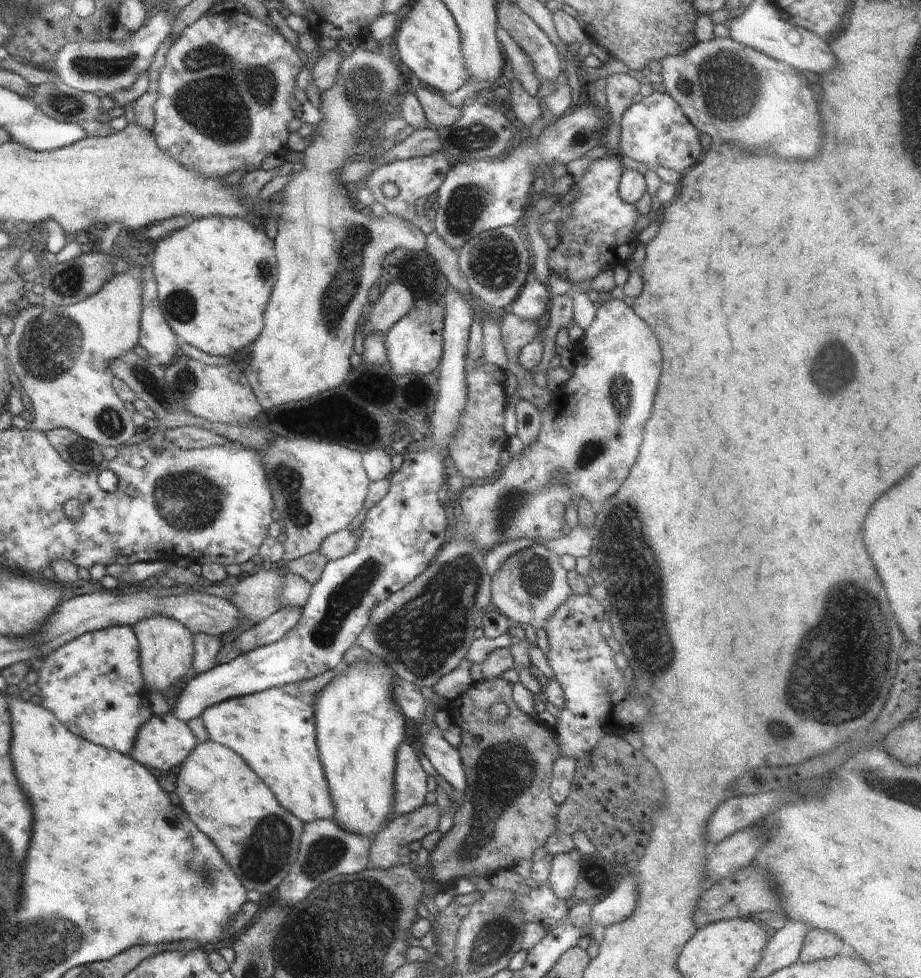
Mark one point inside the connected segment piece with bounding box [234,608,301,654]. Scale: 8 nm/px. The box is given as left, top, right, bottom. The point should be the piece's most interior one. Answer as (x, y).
(268, 631)

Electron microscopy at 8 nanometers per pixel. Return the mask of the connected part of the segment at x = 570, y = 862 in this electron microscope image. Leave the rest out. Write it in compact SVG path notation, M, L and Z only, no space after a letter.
M580 851L556 853L550 859L549 885L560 899L574 899L574 892L581 873Z

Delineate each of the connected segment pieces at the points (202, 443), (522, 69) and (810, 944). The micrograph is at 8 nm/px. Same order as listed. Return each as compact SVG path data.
M178 427L166 430L165 439L171 443L177 444L180 448L185 449L203 449L206 447L212 447L213 445L224 445L228 442L233 442L229 440L229 437L224 435L219 435L217 432L209 431L205 428L200 427Z
M499 24L496 27L496 38L501 43L505 58L510 62L510 68L516 74L522 90L530 97L537 99L542 114L550 114L549 106L545 105L544 98L540 98L540 88L543 82L530 54Z
M810 930L804 937L804 942L799 952L799 960L802 962L814 962L814 960L824 960L832 958L840 952L842 942L830 934L830 932L820 932L820 930Z

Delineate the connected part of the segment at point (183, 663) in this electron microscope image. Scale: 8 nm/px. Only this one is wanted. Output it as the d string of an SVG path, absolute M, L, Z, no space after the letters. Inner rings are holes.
M152 615L139 620L133 627L140 641L141 673L145 684L151 691L163 694L193 667L193 633L178 620L166 615Z

